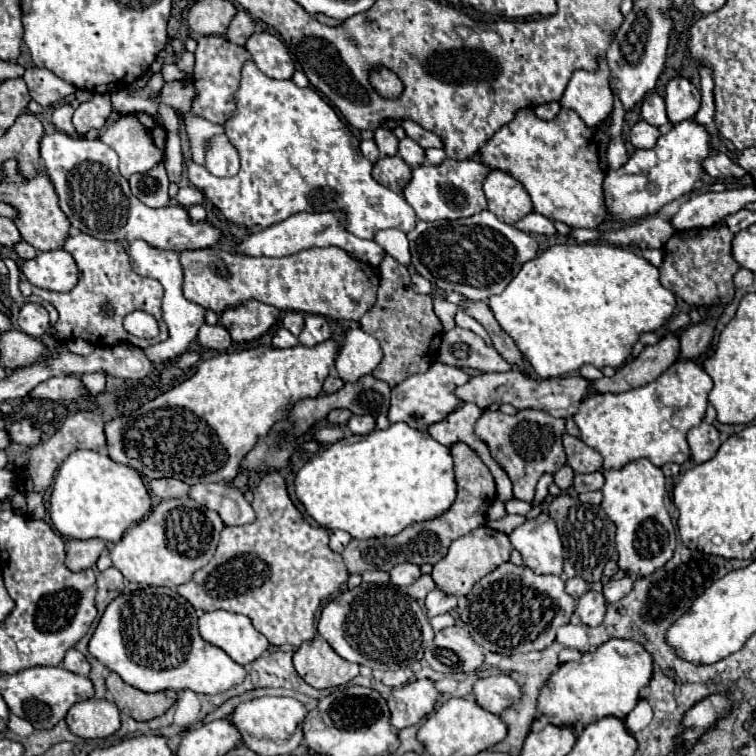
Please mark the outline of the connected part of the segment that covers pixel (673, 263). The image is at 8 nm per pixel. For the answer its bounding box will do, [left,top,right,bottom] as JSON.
[659,225,739,307]

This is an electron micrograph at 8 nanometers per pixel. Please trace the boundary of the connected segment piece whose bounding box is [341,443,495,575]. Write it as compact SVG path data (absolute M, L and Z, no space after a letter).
M455 443L451 447L451 457L453 457L453 469L455 469L455 481L457 481L457 497L455 497L451 509L445 511L441 517L421 521L421 523L411 523L399 535L389 537L389 539L387 537L367 539L367 541L353 539L341 553L343 563L347 565L349 573L361 575L365 571L375 571L375 569L391 571L399 563L435 565L437 561L441 561L447 555L447 549L455 539L485 525L485 513L491 505L491 497L495 497L495 481L493 481L491 473L487 469L487 465L483 465L483 461L479 461L479 457L475 457L475 453L471 453L471 449L467 449L467 445L463 445L463 443Z

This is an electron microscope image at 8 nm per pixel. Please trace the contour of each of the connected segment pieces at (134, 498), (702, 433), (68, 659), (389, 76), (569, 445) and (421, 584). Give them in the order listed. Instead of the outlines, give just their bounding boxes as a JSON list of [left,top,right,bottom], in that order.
[[49,449,151,543],[687,423,721,463],[61,649,91,675],[371,67,403,97],[563,435,603,473],[407,575,435,601]]

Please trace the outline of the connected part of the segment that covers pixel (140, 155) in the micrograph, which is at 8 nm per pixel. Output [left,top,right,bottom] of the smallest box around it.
[99,113,167,179]

